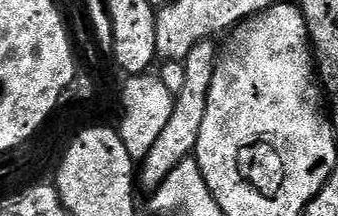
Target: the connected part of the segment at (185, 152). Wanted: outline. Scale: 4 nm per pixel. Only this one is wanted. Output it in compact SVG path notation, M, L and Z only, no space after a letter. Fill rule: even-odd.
M204 39L191 53L187 53L185 58L185 78L183 89L173 100L171 109L171 121L167 121L163 133L159 133L159 138L155 140L155 145L151 148L151 153L140 160L139 163L139 183L146 187L149 193L157 190L166 177L184 159L190 158L196 152L199 141L199 129L203 129L203 117L207 114L207 93L211 93L211 77L215 77L217 60L219 58L219 47L216 47L213 39Z

